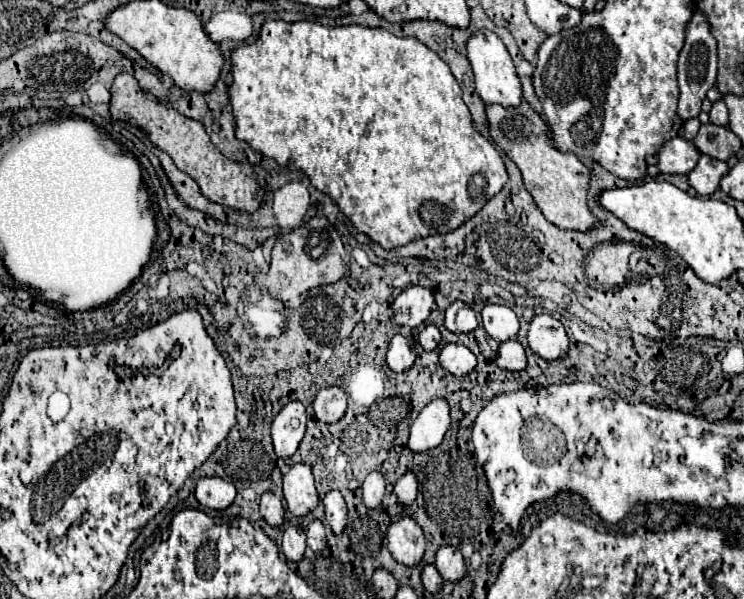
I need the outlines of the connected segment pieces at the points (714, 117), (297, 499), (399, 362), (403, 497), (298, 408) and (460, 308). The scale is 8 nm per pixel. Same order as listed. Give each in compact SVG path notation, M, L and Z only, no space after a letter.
M719 99L719 101L715 101L713 103L713 107L711 107L711 111L709 111L709 119L711 119L711 123L713 125L727 125L727 105Z
M293 463L289 467L289 471L283 475L283 495L289 511L295 517L307 515L317 505L317 491L309 465Z
M397 333L391 339L389 351L387 351L389 369L395 371L395 373L401 373L401 371L407 371L413 363L415 363L415 347L413 347L411 339L403 337L401 333Z
M407 471L407 473L395 483L393 493L397 495L399 503L403 503L403 505L409 505L409 503L415 501L415 497L417 497L417 479L415 479L413 471Z
M289 401L279 411L279 415L273 419L271 425L271 437L277 457L289 459L297 451L305 435L305 421L307 421L307 413L301 401Z
M455 301L447 307L445 311L445 327L451 331L451 333L471 333L475 327L479 325L479 319L477 319L477 313L461 303L461 301Z

